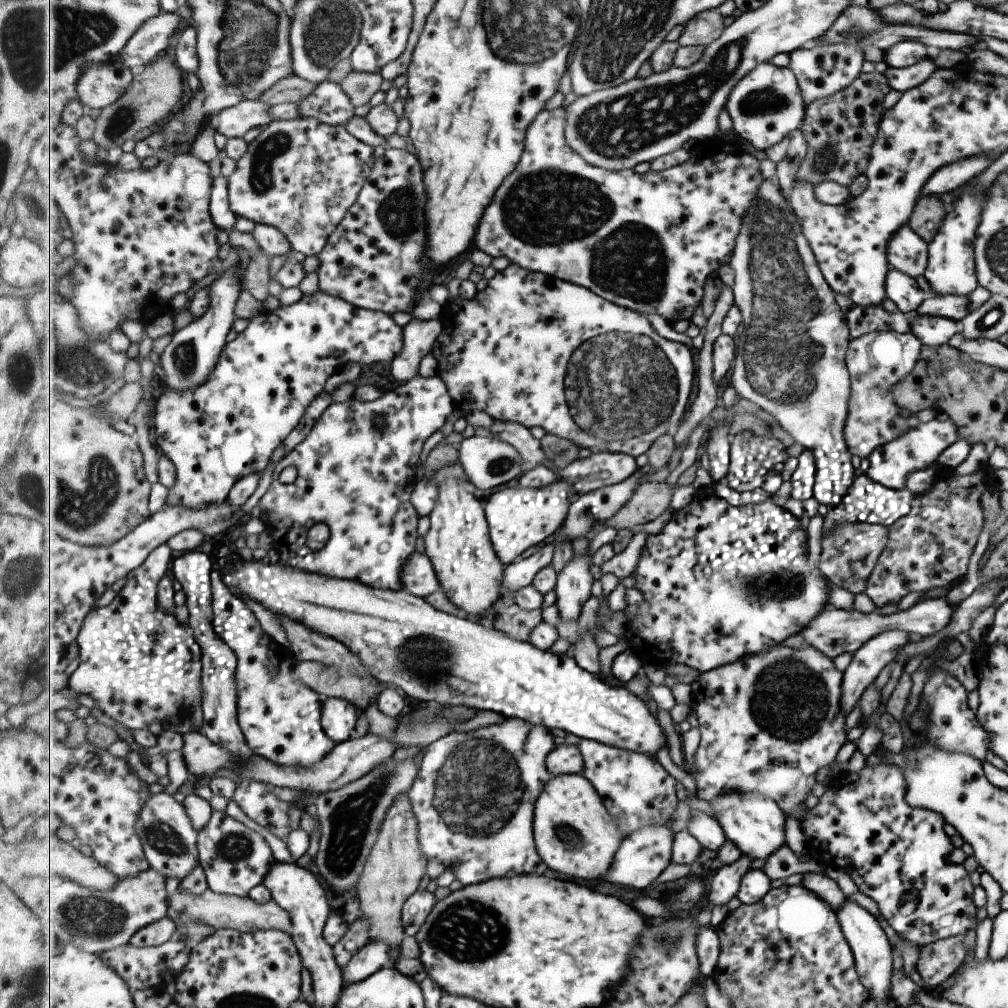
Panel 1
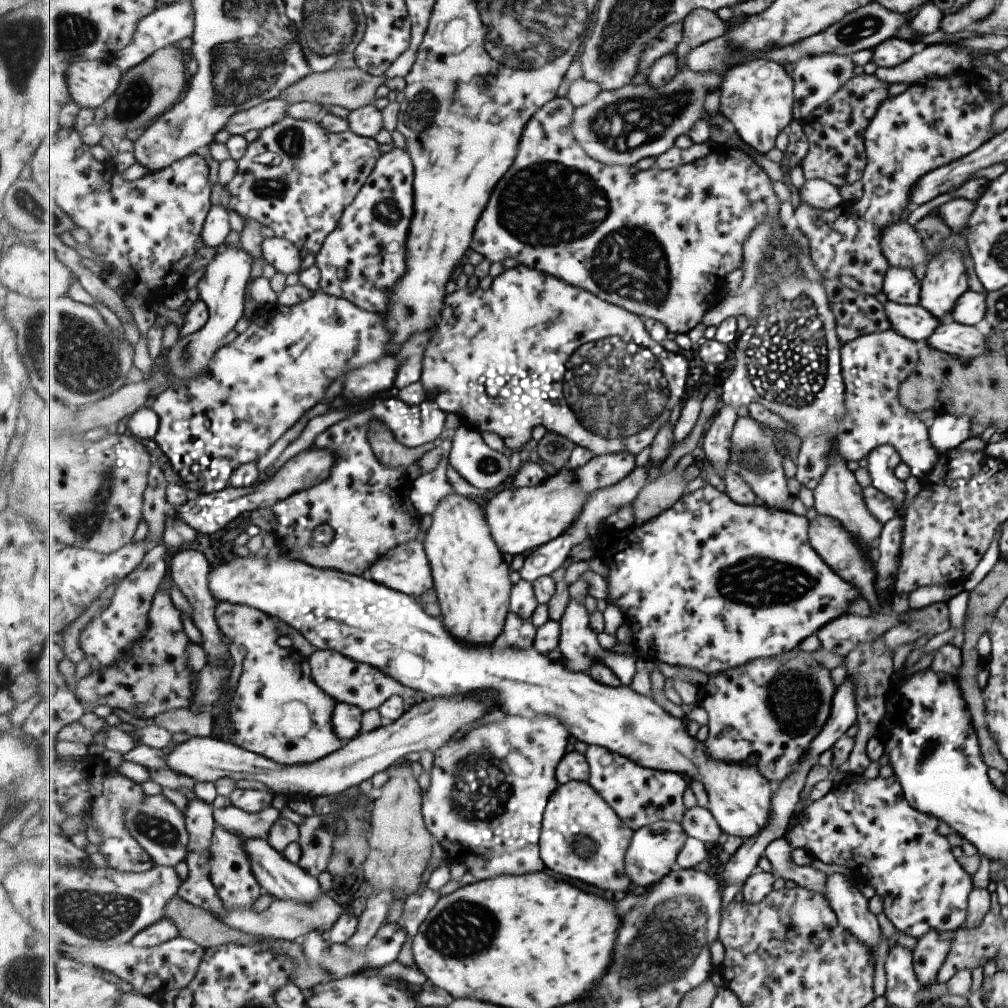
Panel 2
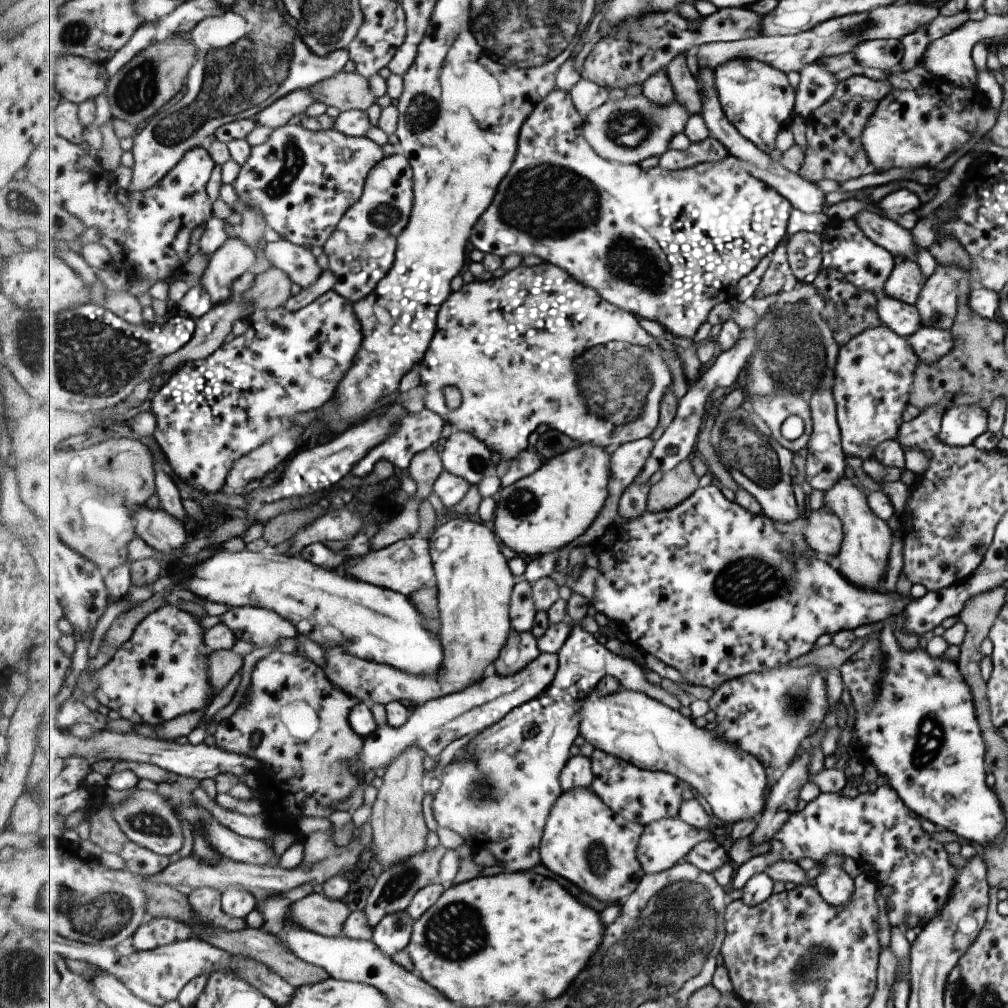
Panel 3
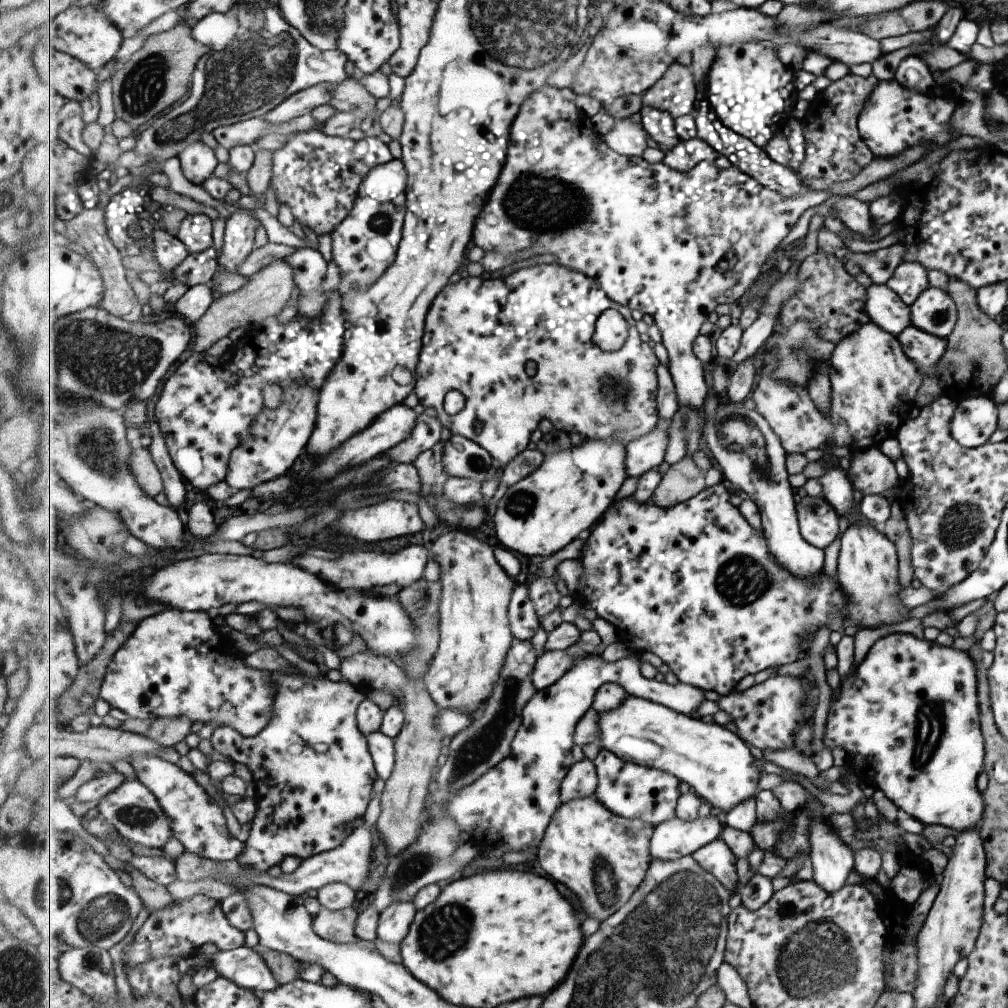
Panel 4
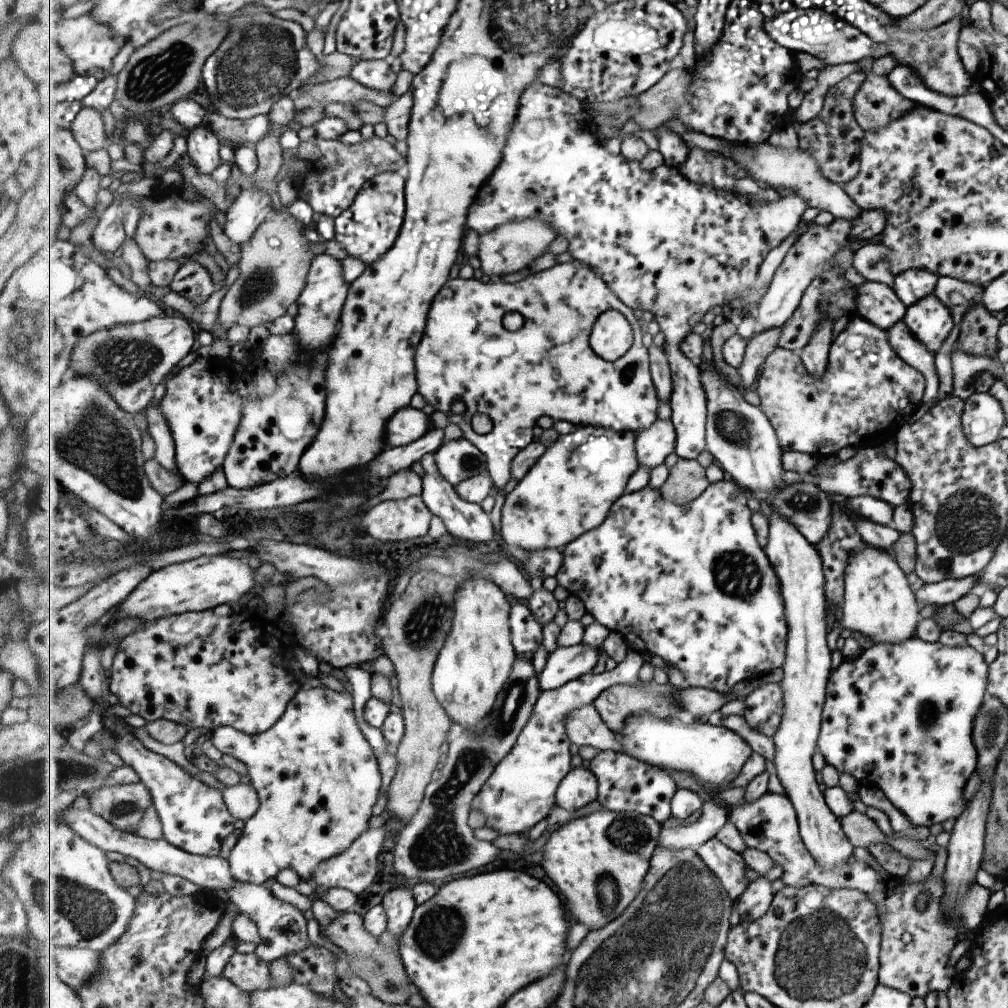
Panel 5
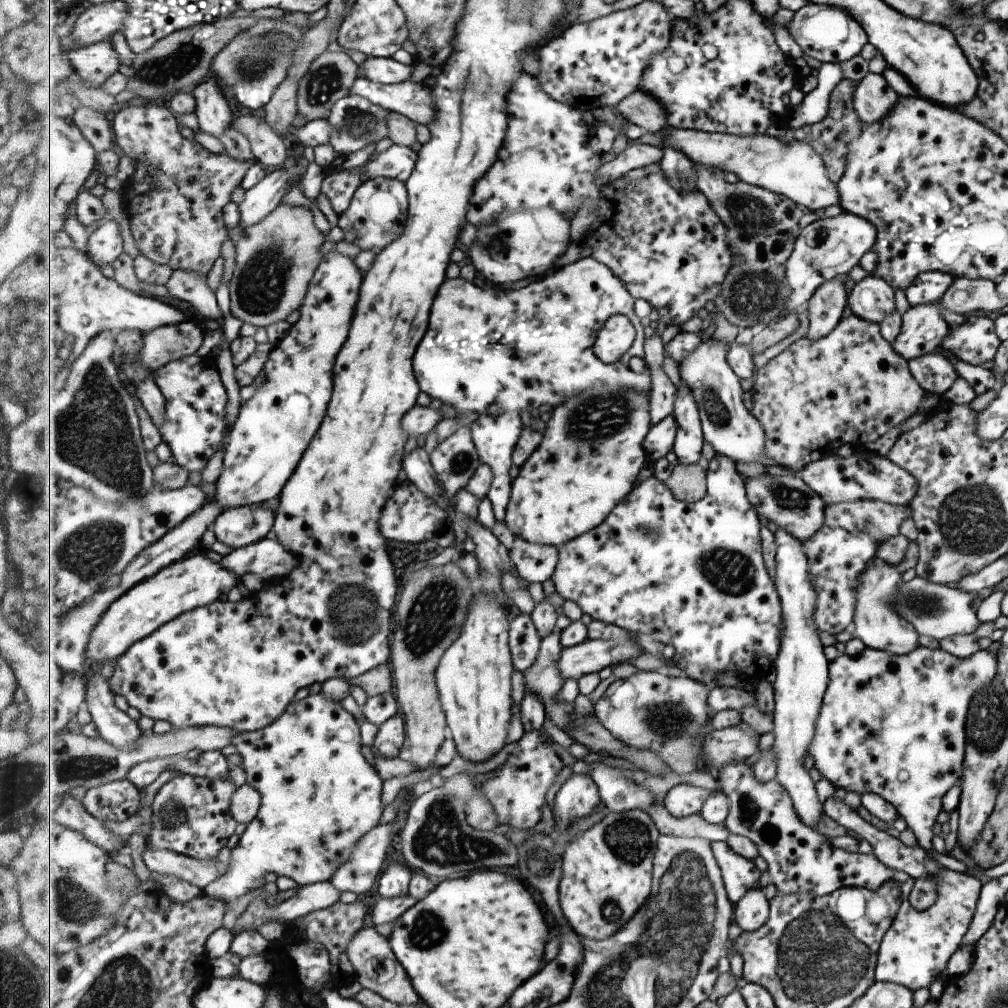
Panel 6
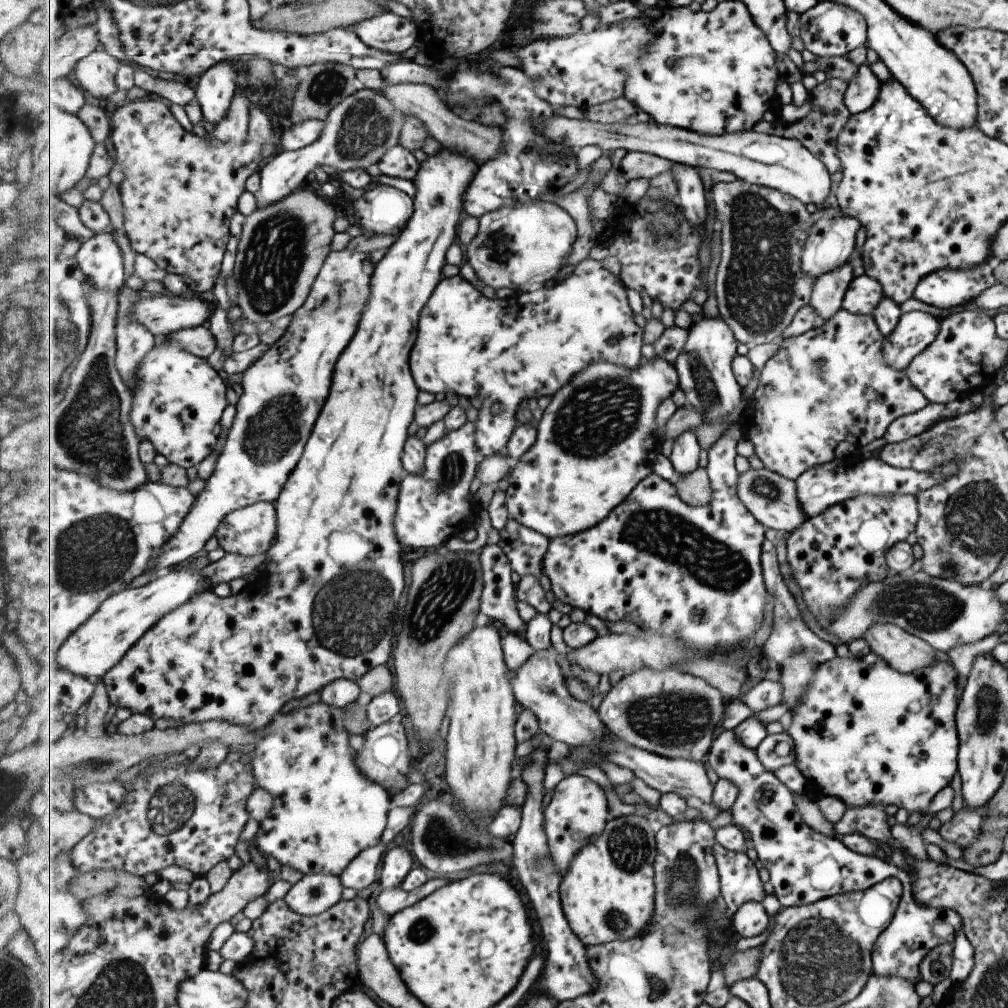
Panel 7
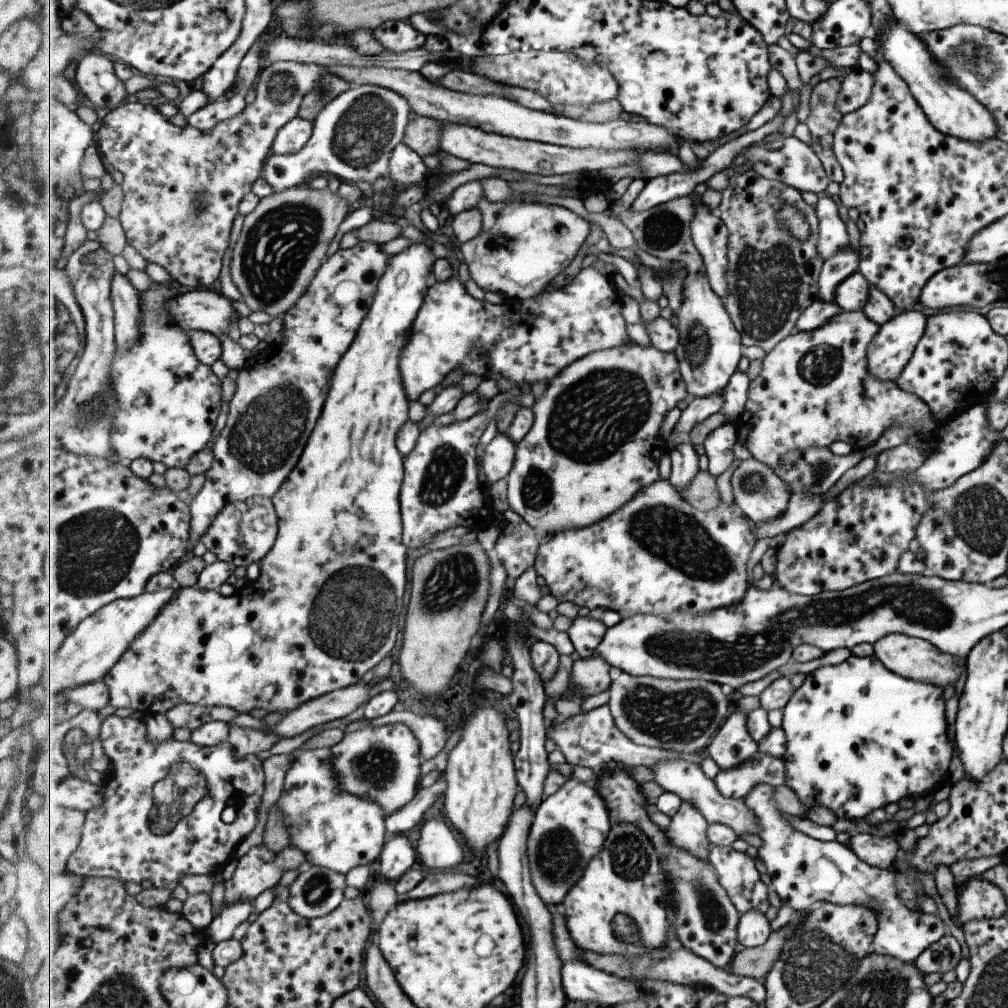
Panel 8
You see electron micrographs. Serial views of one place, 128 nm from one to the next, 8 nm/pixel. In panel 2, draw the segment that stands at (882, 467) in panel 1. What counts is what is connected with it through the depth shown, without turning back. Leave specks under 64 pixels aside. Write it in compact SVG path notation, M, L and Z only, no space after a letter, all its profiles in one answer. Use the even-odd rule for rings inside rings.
M937 413L926 430L928 442L924 450L935 454L954 450L970 437L967 416L951 416L950 413ZM879 445L866 456L866 469L871 479L871 486L887 496L899 510L905 497L904 481L893 475L895 466L901 463L897 450L889 445Z

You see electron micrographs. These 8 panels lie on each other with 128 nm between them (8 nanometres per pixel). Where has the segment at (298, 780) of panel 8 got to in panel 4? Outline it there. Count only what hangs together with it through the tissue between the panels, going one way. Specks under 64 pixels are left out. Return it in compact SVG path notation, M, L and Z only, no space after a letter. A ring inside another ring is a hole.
M283 670L271 672L273 682L279 684L279 700L275 702L275 716L271 716L271 722L259 732L257 736L246 737L230 726L217 726L214 728L209 741L212 748L228 757L231 762L245 765L249 771L253 771L255 756L261 756L261 766L281 770L287 774L287 784L305 782L305 770L309 768L309 788L299 788L301 792L287 793L275 788L261 786L256 795L257 808L254 818L251 820L249 838L245 842L243 852L235 858L239 864L251 870L251 874L267 872L273 866L281 867L283 860L297 856L299 860L307 860L312 856L323 854L341 846L345 839L349 839L357 826L353 822L363 818L367 812L367 806L373 796L372 788L375 780L379 779L373 758L369 755L369 744L366 734L359 728L357 715L358 708L365 702L367 693L361 693L349 681L333 682L327 677L306 677L302 672L294 670L294 673Z

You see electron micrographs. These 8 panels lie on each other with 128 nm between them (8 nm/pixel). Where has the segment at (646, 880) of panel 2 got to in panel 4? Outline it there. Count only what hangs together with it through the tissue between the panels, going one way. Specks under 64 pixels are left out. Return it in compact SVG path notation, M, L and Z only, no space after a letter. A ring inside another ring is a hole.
M716 813L701 817L693 822L675 817L655 827L651 838L652 858L659 860L677 860L692 855L706 844L721 837L725 825L719 823Z

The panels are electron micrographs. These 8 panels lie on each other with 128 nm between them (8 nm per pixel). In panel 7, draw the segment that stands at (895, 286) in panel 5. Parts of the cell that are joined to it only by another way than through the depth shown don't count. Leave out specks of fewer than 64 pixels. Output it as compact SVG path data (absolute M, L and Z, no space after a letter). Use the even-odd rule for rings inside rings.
M987 263L965 270L941 269L919 280L915 288L912 288L912 297L945 310L961 304L967 306L995 282Z

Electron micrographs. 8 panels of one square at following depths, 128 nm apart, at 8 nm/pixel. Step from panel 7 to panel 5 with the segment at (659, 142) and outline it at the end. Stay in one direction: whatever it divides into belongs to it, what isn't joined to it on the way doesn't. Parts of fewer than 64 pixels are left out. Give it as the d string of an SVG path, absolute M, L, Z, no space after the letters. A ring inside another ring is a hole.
M688 131L682 135L685 144L689 148L701 148L711 158L723 158L742 167L755 180L765 182L773 188L781 187L791 189L807 201L808 207L817 208L819 211L829 212L833 218L853 220L859 213L860 208L845 194L840 185L827 180L817 168L815 160L811 158L809 150L799 149L797 146L792 150L784 147L771 145L768 140L759 144L753 142L729 141L725 138L709 135L707 132ZM745 160L751 160L749 164L743 164Z

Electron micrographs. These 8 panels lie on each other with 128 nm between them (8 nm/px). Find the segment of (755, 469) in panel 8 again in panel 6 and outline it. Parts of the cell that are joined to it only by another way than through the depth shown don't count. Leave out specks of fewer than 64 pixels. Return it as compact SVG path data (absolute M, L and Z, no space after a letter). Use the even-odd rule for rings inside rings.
M762 473L748 479L746 487L749 500L752 505L756 505L758 514L800 541L809 540L821 528L824 506L814 489L809 488L802 477L791 473L781 476Z

